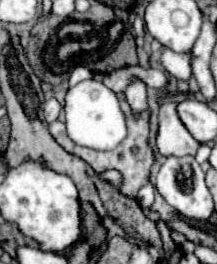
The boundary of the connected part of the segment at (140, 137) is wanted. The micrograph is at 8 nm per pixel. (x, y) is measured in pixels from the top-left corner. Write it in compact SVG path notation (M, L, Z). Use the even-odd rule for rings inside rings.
M123 93L119 95L119 101L121 101L123 111L127 113L127 119L129 119L129 135L127 135L127 139L125 139L119 147L115 147L115 149L111 149L111 151L95 151L95 149L87 149L87 147L75 145L75 143L69 139L69 135L65 133L65 123L59 121L59 119L53 121L53 123L49 123L49 133L55 137L55 141L57 141L65 151L75 153L77 157L81 157L83 161L87 161L95 171L119 169L119 171L123 173L121 193L127 195L127 197L131 197L131 199L135 199L137 193L139 193L139 189L149 181L149 171L151 171L151 165L155 163L155 155L153 155L151 145L149 145L149 131L151 131L151 127L149 127L149 117L151 117L151 113L149 113L149 109L145 109L145 111L141 111L139 115L135 115L135 113L131 111L131 107L129 107L129 103L127 103L127 99L125 99Z

